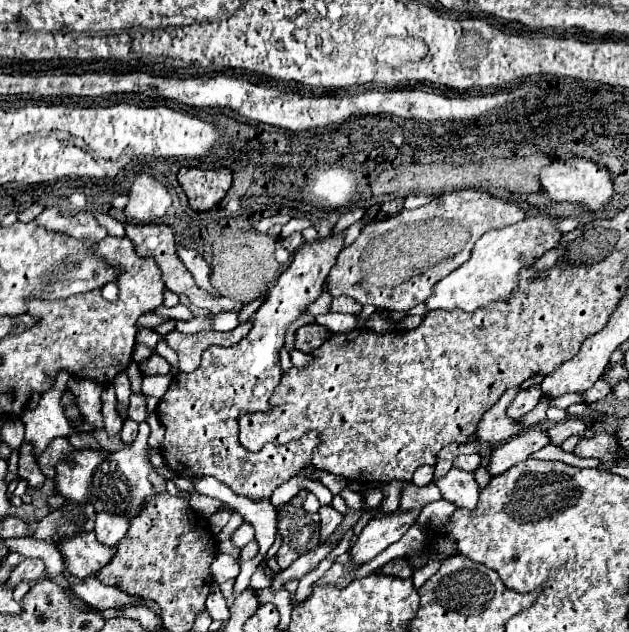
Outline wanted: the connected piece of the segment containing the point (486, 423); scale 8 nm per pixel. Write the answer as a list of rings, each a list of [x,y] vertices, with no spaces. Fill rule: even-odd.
[[[509,390],[507,394],[503,394],[499,398],[499,402],[495,406],[491,406],[489,412],[485,412],[483,420],[479,422],[479,428],[475,432],[475,440],[479,444],[491,444],[491,448],[499,446],[501,442],[509,440],[509,438],[515,438],[517,434],[521,434],[523,430],[531,428],[531,426],[521,426],[521,424],[515,424],[515,420],[507,418],[505,416],[505,410],[509,406],[509,402],[517,396],[519,390]]]

